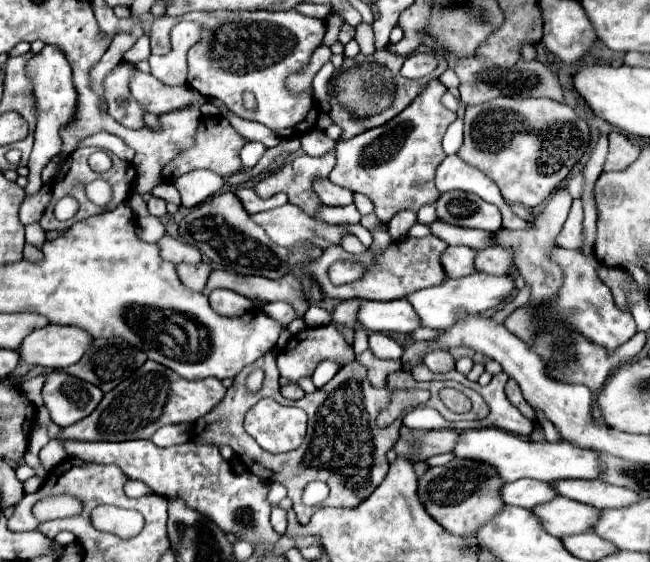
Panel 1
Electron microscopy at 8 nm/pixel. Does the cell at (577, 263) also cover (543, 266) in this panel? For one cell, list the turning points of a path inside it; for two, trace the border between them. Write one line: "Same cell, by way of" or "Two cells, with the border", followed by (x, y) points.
Two cells, with the border (546, 304), (551, 299), (556, 298), (564, 281), (562, 267), (556, 261), (553, 261), (551, 257), (552, 250), (559, 247)

